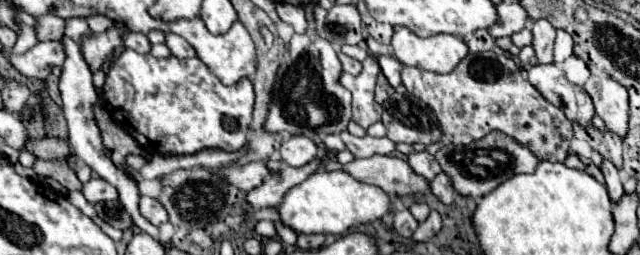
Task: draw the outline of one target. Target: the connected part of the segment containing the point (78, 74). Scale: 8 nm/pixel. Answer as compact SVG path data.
M64 37L64 49L66 49L66 61L62 65L62 77L60 77L60 95L62 95L62 101L64 101L64 115L66 115L66 121L68 121L68 129L70 129L70 139L68 143L72 145L72 151L78 159L82 159L86 165L90 165L102 179L106 179L108 183L112 183L118 193L120 193L120 203L124 205L124 209L132 215L134 219L134 225L140 227L142 231L146 231L148 235L152 235L154 239L158 239L158 227L154 227L150 221L146 221L142 215L140 215L140 209L138 209L138 187L136 187L136 181L132 181L128 175L124 175L106 155L104 155L104 145L102 145L102 137L100 137L100 127L96 123L96 117L92 117L92 105L98 103L98 91L92 83L92 71L88 69L88 63L84 61L78 45Z

